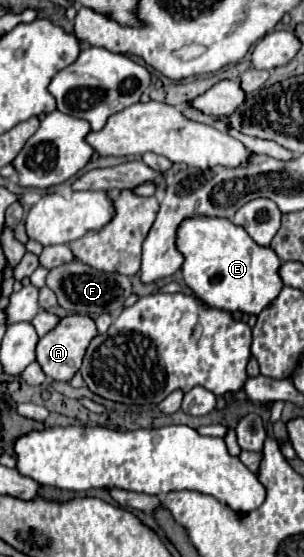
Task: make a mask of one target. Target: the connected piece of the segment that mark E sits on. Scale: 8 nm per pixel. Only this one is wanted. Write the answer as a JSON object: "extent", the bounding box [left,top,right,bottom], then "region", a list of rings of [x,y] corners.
{"extent":[176,217,284,315],"region":[[[200,217],[200,219],[186,219],[180,225],[178,237],[176,237],[176,247],[184,255],[184,265],[182,265],[182,275],[186,285],[210,307],[222,309],[228,313],[240,311],[244,315],[260,315],[266,307],[274,303],[274,299],[280,295],[284,283],[280,277],[280,267],[282,259],[272,251],[270,247],[258,245],[244,227],[234,225],[230,219],[212,219],[212,217]]]}

